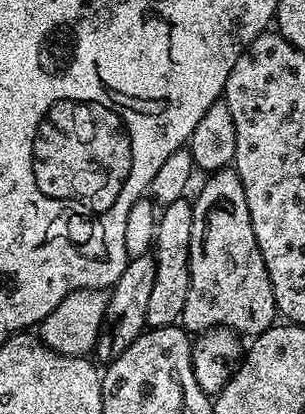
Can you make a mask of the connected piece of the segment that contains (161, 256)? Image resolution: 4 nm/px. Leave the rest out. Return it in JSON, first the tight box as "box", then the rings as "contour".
{"box":[146,198,192,328],"contour":[[[181,198],[161,209],[156,220],[156,231],[152,253],[155,258],[156,276],[152,294],[149,295],[146,328],[163,328],[169,324],[177,325],[182,319],[184,302],[190,289],[190,243],[192,242],[192,204],[189,199]]]}

